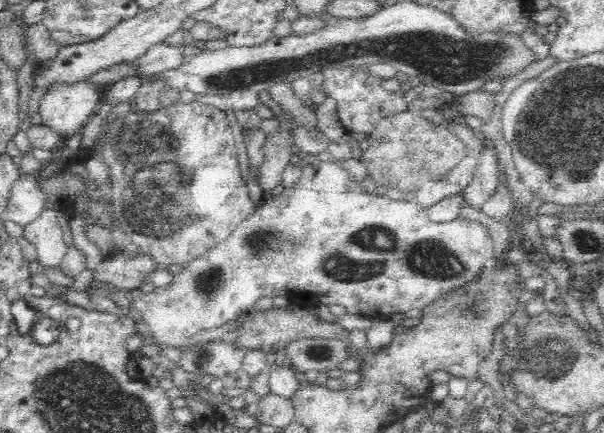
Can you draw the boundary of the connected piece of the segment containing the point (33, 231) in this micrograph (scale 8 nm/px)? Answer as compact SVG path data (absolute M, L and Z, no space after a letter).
M45 209L37 215L34 222L30 222L27 226L24 226L23 237L30 241L30 244L34 246L36 250L36 261L42 268L58 268L62 262L64 253L67 248L64 243L64 232L61 228L61 215L56 210Z

